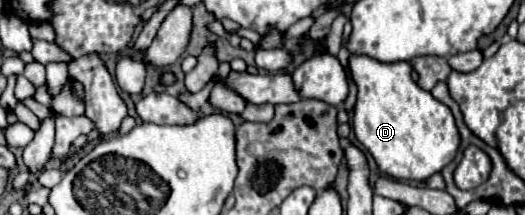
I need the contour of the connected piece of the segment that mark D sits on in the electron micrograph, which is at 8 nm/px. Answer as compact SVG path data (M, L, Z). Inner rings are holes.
M350 55L350 79L358 87L352 131L372 153L380 171L398 181L422 181L448 165L460 145L450 109L412 81L408 61L382 63L366 55Z

